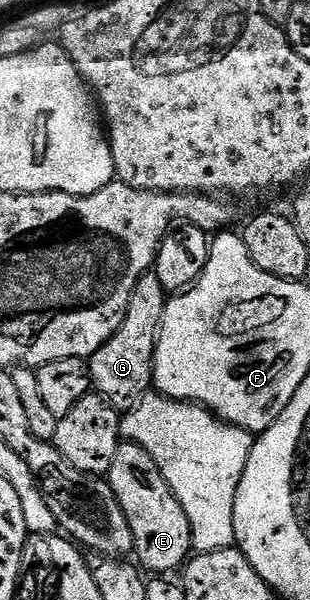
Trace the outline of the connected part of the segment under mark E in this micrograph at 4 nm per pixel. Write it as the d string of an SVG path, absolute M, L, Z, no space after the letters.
M135 441L119 444L108 480L132 527L137 564L143 570L151 569L154 575L170 575L173 569L181 570L192 553L188 515L184 515L184 507L168 487L164 475L160 475L160 467L156 467L152 455Z

